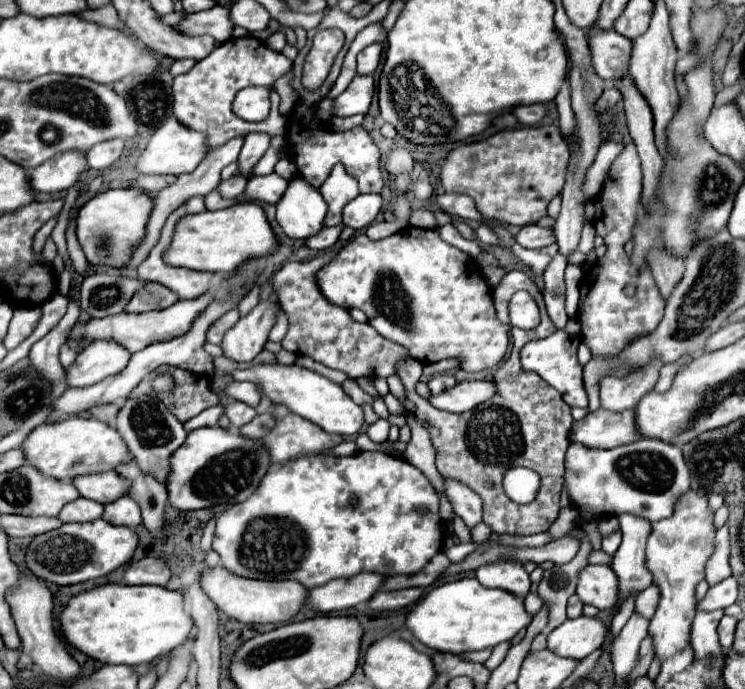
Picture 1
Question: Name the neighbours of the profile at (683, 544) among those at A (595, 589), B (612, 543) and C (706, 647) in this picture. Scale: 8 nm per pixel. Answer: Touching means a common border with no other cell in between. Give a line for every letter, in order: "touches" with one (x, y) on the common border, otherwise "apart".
A: apart
B: apart
C: touches (691, 625)

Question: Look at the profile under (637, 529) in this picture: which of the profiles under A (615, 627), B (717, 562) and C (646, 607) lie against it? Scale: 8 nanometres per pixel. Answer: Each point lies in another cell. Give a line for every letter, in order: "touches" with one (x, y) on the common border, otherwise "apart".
A: touches (626, 599)
B: apart
C: touches (645, 588)

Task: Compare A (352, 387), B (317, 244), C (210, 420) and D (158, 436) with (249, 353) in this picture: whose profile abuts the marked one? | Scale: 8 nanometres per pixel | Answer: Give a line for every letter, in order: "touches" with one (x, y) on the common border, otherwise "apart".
A: apart
B: apart
C: apart
D: apart

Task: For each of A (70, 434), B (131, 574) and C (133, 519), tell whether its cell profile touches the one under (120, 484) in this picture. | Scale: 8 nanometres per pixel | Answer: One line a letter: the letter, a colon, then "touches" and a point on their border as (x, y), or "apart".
A: touches (92, 473)
B: apart
C: touches (116, 500)

